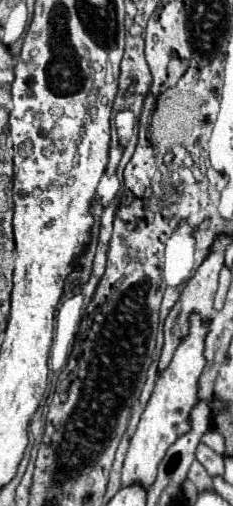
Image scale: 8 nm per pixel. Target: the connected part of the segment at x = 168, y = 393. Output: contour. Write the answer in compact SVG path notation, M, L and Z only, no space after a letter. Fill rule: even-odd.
M191 315L191 327L189 335L183 337L181 345L177 347L171 365L159 375L155 391L141 415L139 427L131 439L125 463L123 463L123 487L131 485L141 485L143 489L149 489L157 477L157 465L165 457L165 451L183 435L189 431L189 411L197 403L197 381L199 375L205 367L205 357L203 357L203 341L207 335L209 325L201 321L199 315Z

